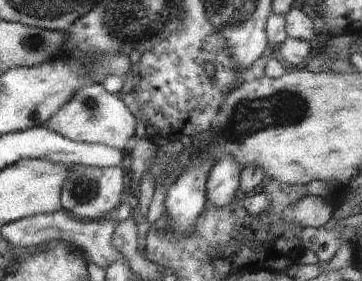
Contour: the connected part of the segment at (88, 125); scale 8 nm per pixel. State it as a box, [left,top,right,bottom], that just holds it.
[46,84,137,151]

